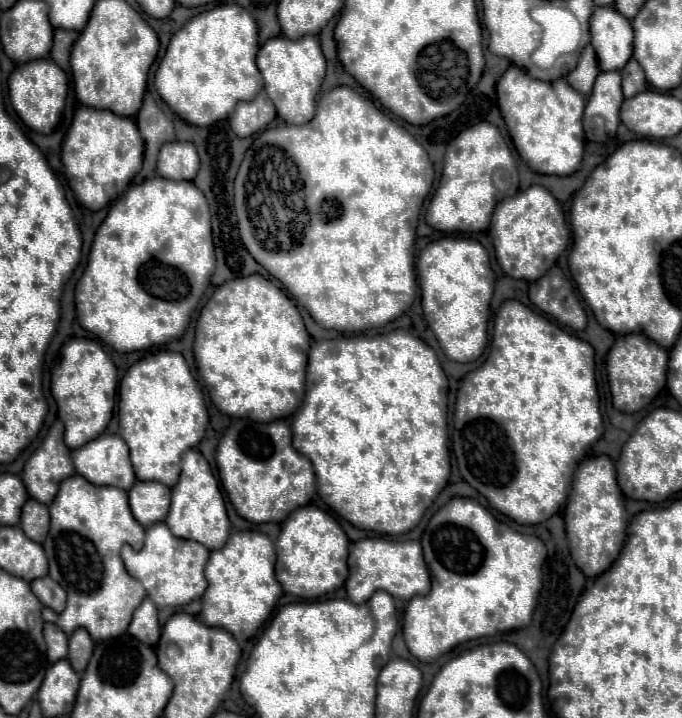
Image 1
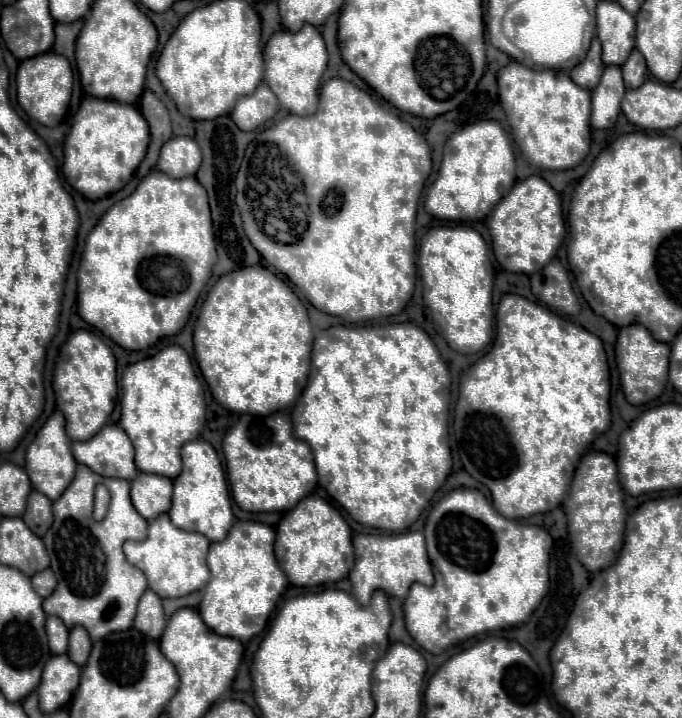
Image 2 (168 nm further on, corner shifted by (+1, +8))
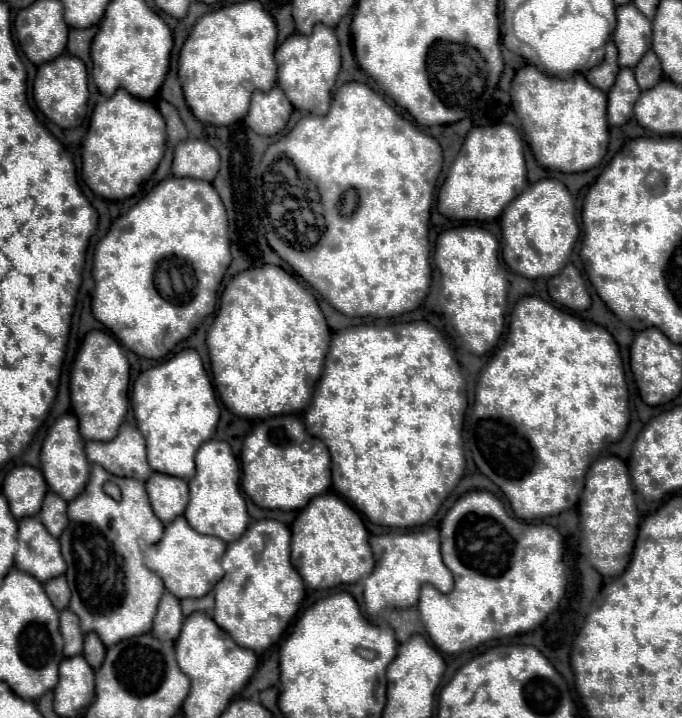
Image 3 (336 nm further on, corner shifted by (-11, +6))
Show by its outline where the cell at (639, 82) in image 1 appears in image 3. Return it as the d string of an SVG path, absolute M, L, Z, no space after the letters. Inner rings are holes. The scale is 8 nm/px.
M648 50L644 54L644 58L638 62L638 66L634 68L634 74L636 74L636 82L640 84L642 90L648 90L656 82L662 80L662 68L660 68L660 62L652 50Z

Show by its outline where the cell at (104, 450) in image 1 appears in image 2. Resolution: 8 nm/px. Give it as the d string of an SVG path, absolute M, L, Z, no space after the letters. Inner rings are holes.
M116 424L104 426L100 434L86 442L72 444L76 462L88 466L100 476L132 480L138 474L134 466L134 446L128 434Z

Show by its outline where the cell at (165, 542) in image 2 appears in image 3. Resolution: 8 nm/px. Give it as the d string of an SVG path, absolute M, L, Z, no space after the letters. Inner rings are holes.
M178 516L172 524L164 528L164 536L156 544L144 544L142 554L144 554L144 564L154 570L168 592L172 592L178 600L182 598L200 598L206 596L218 580L225 574L222 567L222 557L228 544L222 542L216 536L204 536L198 534L184 516Z

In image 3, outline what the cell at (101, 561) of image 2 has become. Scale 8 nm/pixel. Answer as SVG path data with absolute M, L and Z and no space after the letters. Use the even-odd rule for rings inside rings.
M92 464L88 488L76 500L68 502L68 518L70 524L60 536L60 546L68 564L68 586L72 588L68 608L80 618L80 630L84 634L96 632L104 646L150 632L164 584L156 572L144 566L140 542L156 544L164 532L164 524L148 504L144 482L136 478L114 478L102 466ZM106 480L118 484L122 492L120 502L104 494L102 486Z

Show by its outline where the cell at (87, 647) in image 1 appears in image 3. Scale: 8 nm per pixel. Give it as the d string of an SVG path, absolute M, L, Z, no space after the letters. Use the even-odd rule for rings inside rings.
M94 632L86 634L82 656L88 660L88 664L90 664L94 670L100 668L100 664L102 664L102 660L104 660L104 654L106 654L106 646L102 644L102 640L100 640Z

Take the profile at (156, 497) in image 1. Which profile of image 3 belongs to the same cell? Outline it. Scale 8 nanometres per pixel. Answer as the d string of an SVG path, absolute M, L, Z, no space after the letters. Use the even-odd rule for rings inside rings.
M154 472L146 482L146 492L152 510L164 524L180 516L188 504L188 484L176 476Z

